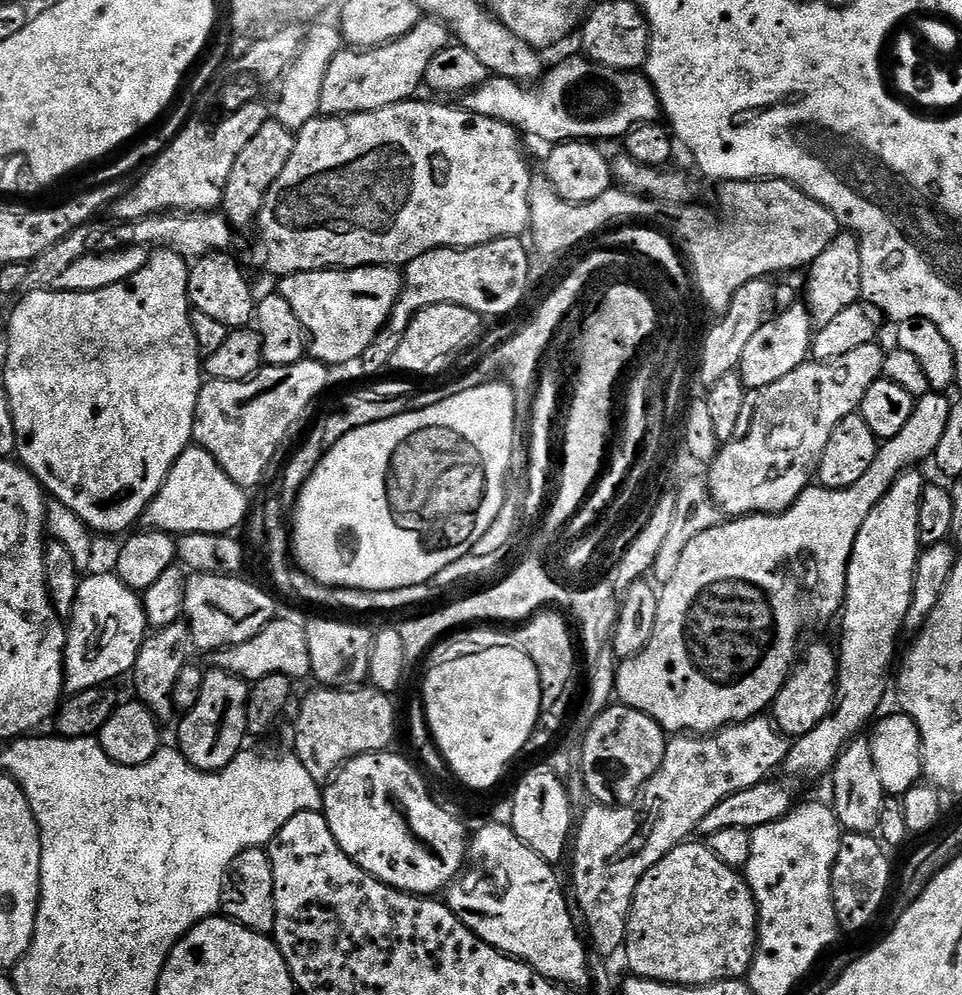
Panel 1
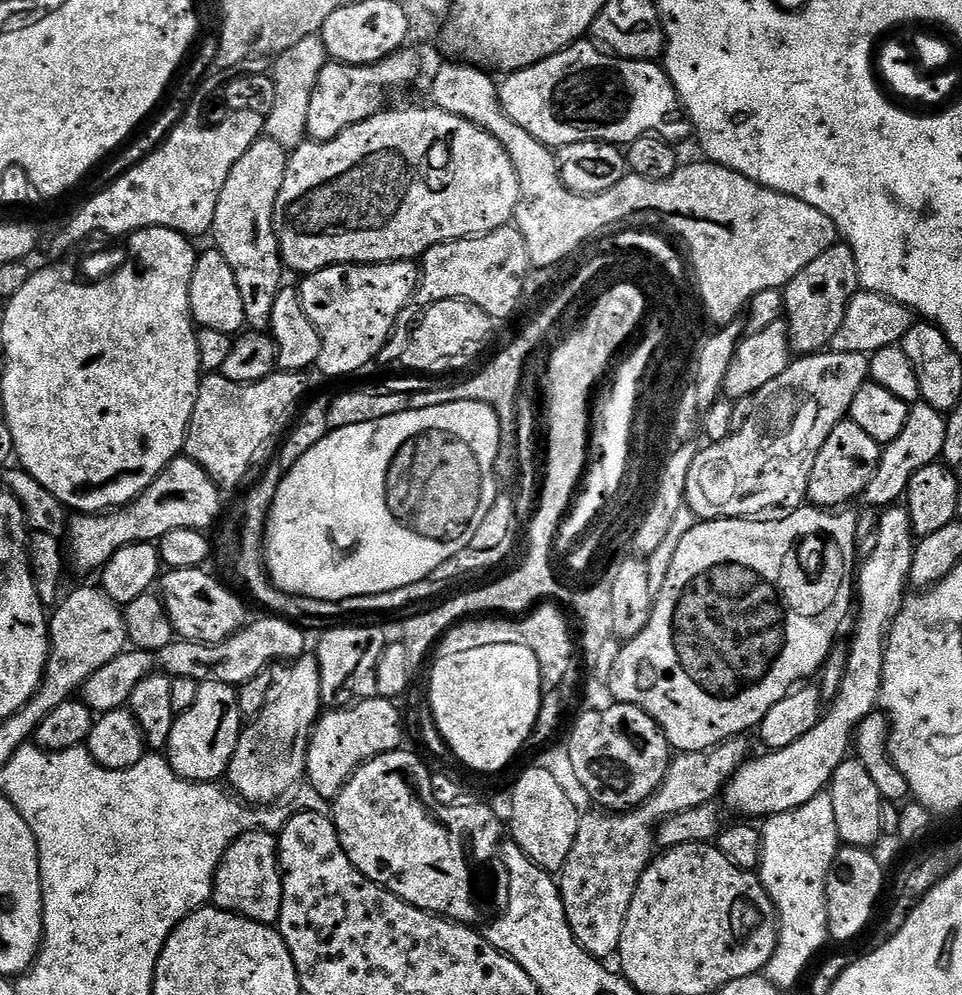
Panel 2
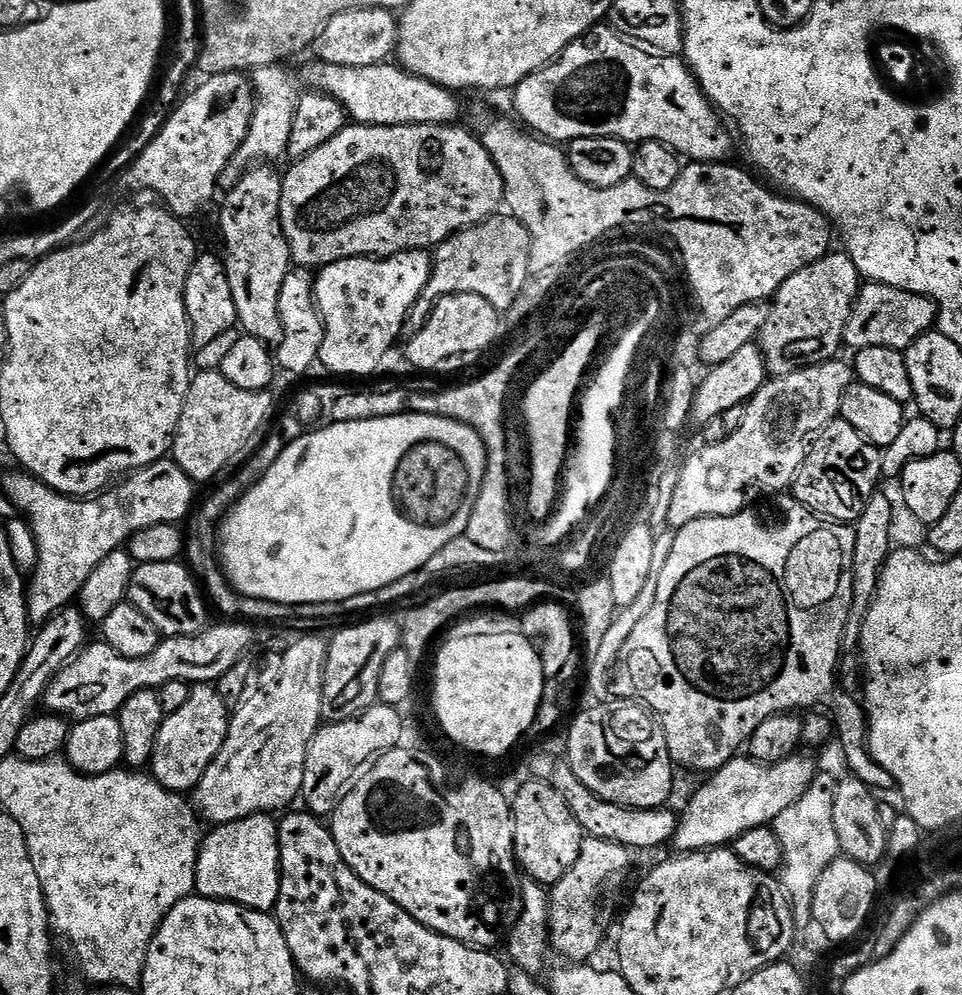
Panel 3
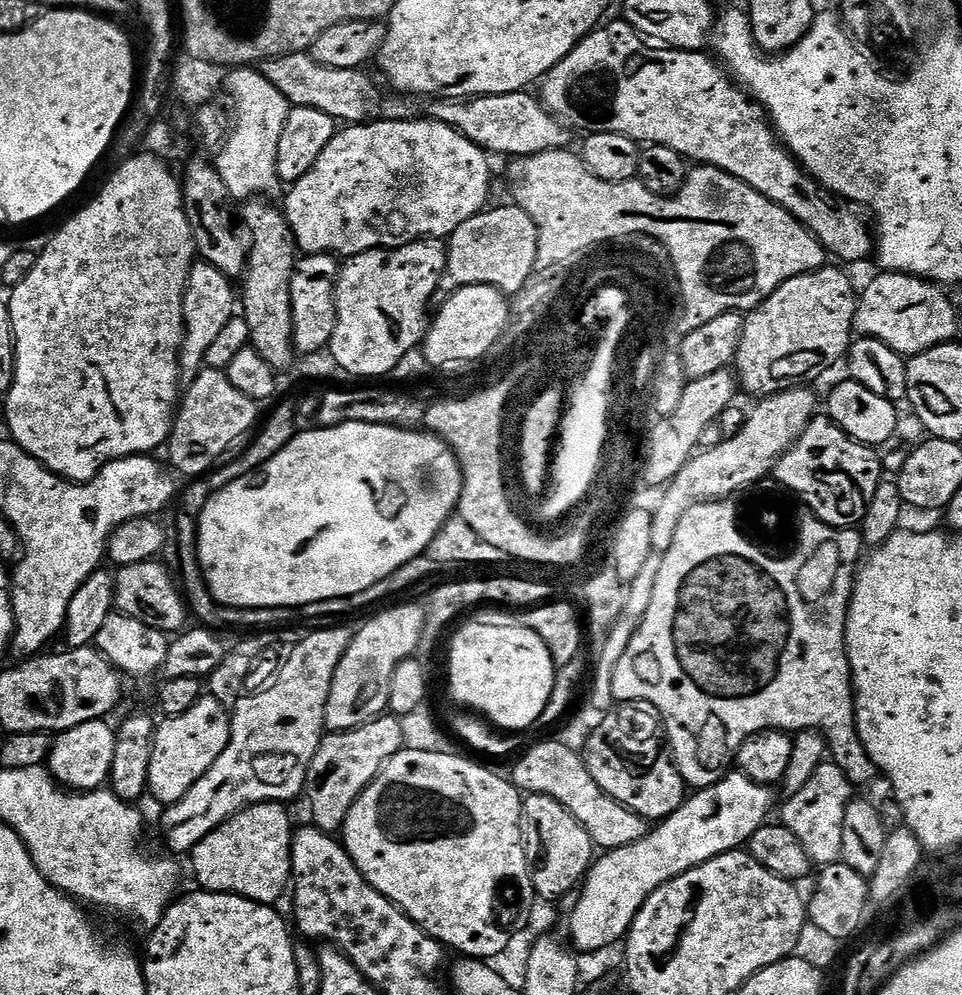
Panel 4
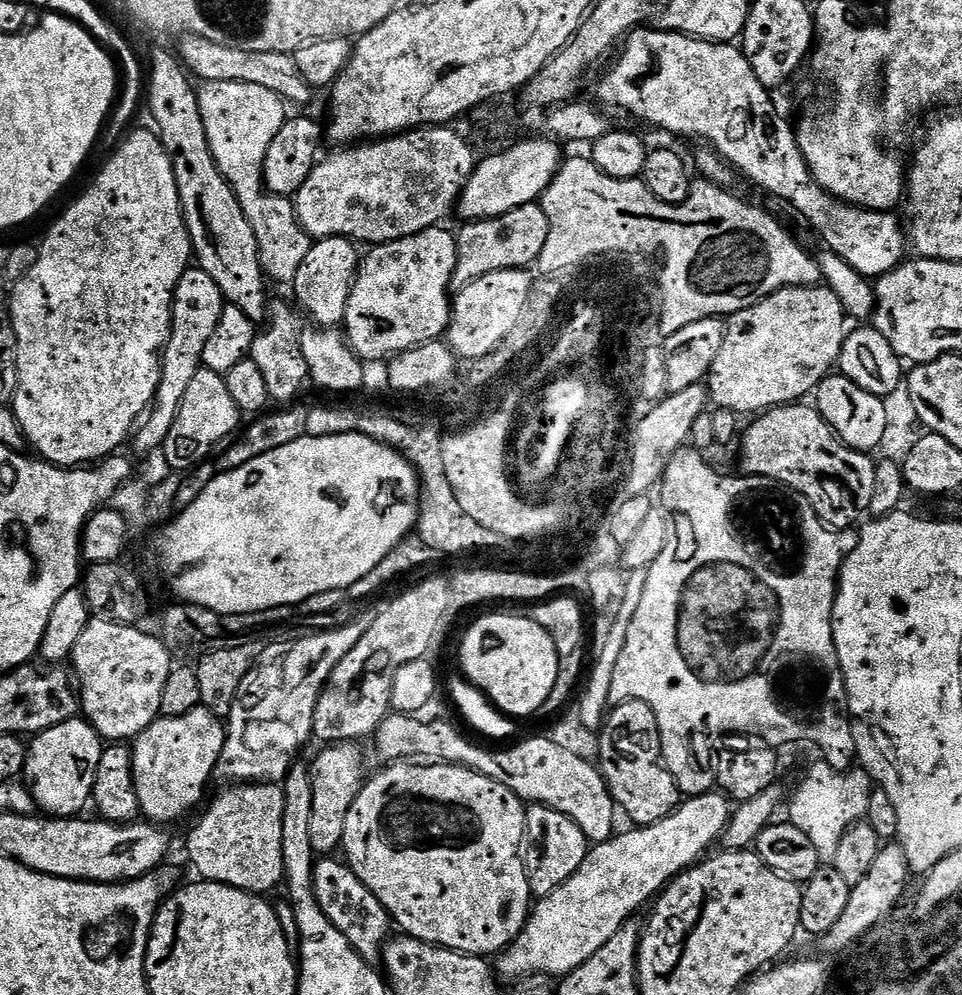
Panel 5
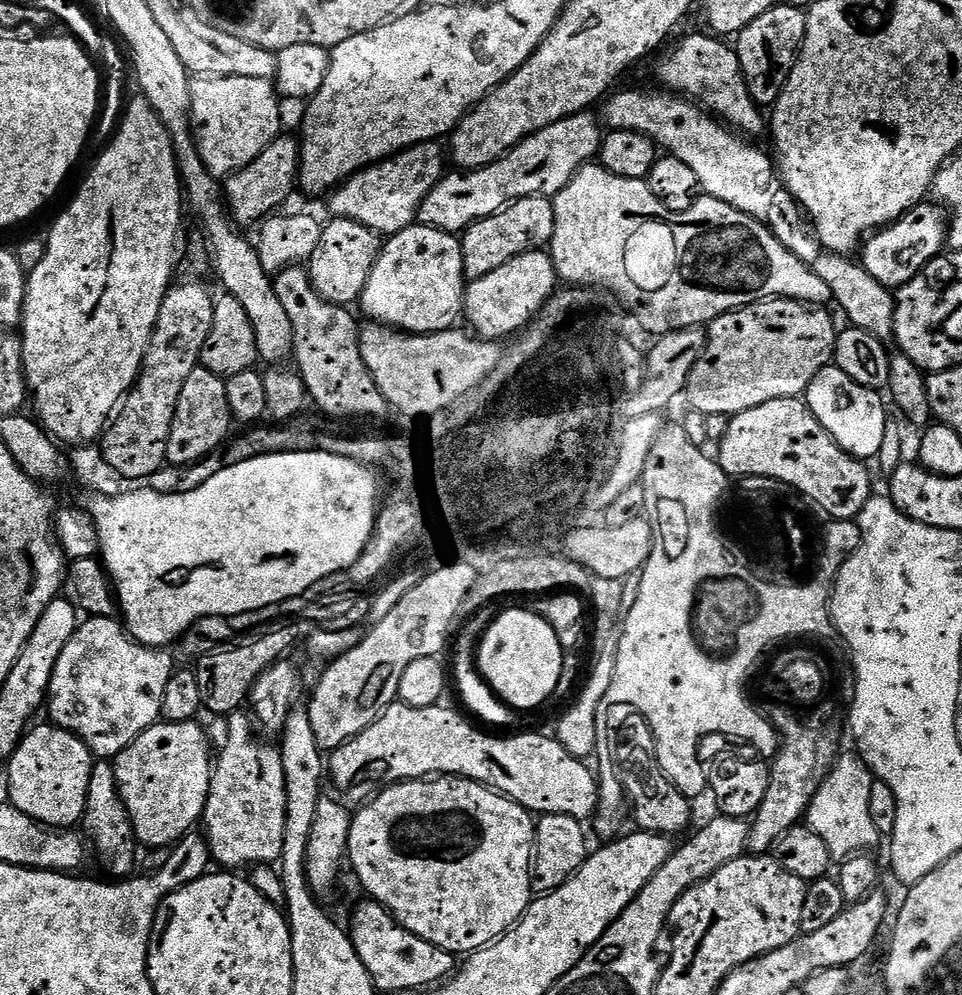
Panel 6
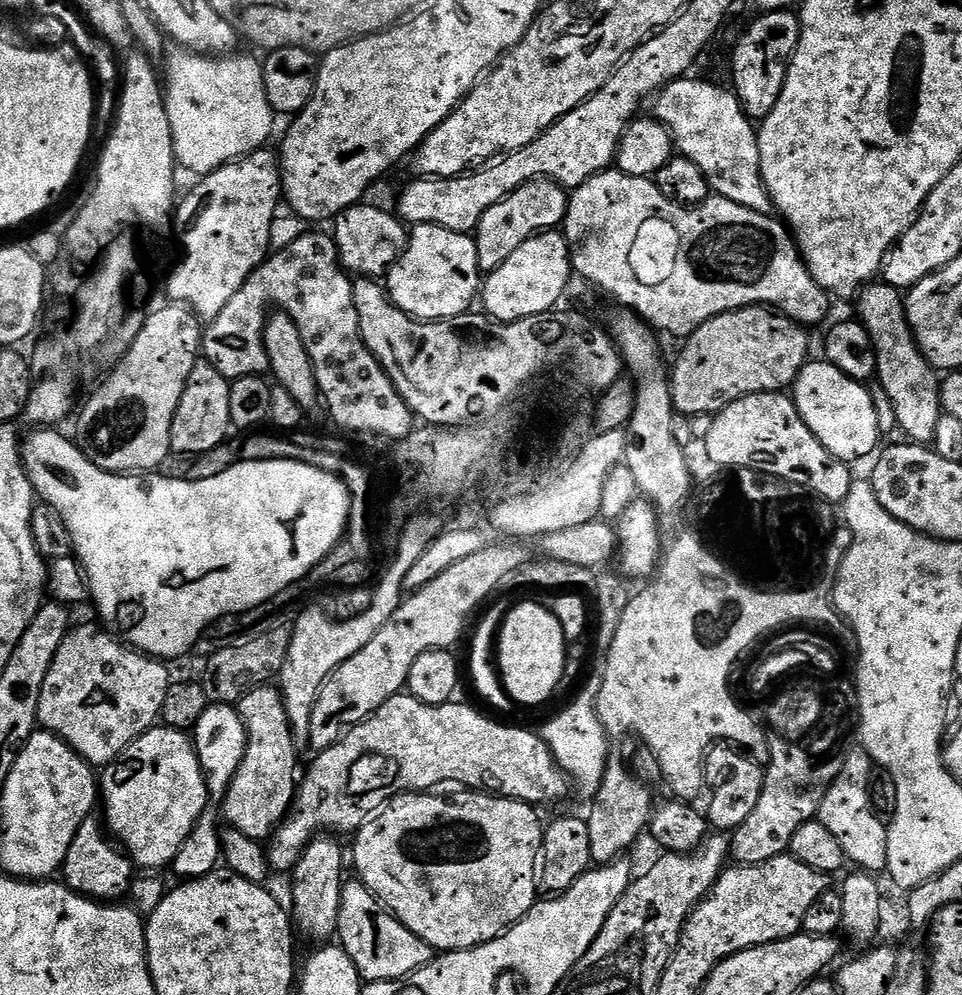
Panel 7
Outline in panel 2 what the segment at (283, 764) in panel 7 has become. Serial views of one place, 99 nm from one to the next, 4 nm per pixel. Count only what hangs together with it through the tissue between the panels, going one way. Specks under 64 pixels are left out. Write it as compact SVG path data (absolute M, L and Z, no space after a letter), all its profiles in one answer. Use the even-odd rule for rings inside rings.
M259 830L245 832L225 850L212 886L211 903L259 924L275 925L279 921L282 910L282 878L278 840L273 833Z

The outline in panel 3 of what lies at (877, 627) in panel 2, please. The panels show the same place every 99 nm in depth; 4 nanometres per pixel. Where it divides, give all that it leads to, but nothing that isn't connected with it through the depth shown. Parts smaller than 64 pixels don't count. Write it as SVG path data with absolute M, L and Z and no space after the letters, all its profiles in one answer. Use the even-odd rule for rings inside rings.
M803 754L791 756L777 764L758 764L747 755L737 755L736 759L731 760L725 768L719 768L717 772L711 773L705 779L708 781L693 794L692 801L689 802L684 816L682 812L676 828L675 851L683 854L703 852L709 848L723 848L731 845L732 841L742 834L746 834L746 830L754 830L763 824L775 825L778 814L782 814L782 810L790 810L790 806L794 806L794 802L798 802L798 798L802 798L802 794L810 790L817 775L815 762Z

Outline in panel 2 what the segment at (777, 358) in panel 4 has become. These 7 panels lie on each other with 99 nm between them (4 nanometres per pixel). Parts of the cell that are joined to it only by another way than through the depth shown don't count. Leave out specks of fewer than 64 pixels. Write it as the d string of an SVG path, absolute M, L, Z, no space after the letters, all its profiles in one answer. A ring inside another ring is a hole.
M837 242L827 248L806 270L802 270L783 289L784 311L788 325L788 347L797 357L815 356L817 352L825 351L831 345L834 334L838 334L838 326L842 326L842 318L846 318L852 297L858 291L860 275L856 272L856 260L847 243Z

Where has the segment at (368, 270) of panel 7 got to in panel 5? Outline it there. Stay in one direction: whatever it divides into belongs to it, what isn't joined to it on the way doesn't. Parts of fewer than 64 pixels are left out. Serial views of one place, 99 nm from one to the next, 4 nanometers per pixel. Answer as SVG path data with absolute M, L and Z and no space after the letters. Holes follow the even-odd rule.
M326 236L313 243L310 254L298 266L298 274L292 279L291 287L296 288L295 303L308 311L313 325L321 328L334 328L343 325L348 299L360 271L362 252L357 241L344 236ZM357 248L357 249L356 249ZM300 304L301 305L300 305Z

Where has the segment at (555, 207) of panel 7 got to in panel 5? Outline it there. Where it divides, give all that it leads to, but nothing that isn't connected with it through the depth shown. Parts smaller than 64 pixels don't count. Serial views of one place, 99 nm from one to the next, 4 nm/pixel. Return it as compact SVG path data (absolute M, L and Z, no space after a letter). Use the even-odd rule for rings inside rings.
M539 203L518 206L518 210L494 218L473 220L463 227L461 232L455 233L456 265L452 282L457 289L498 270L531 269L531 264L533 267L539 261L542 246L546 246L546 234L550 234L550 224Z

